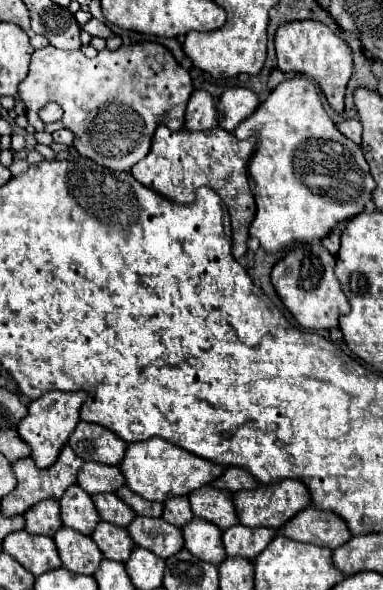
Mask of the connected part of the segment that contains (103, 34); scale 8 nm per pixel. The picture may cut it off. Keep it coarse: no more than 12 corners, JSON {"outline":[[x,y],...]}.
{"outline":[[96,18],[82,26],[90,36],[110,38],[112,30]]}

